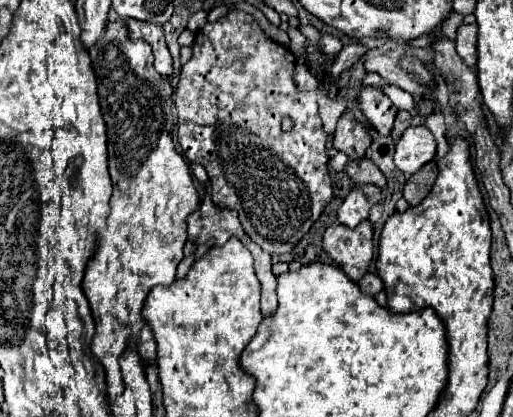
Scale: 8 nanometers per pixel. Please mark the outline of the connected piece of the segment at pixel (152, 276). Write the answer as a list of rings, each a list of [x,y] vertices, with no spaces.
[[[122,18],[108,20],[104,34],[94,46],[94,72],[98,80],[98,94],[102,104],[102,114],[108,128],[108,160],[114,194],[110,198],[110,214],[106,228],[97,232],[96,250],[90,258],[82,282],[82,290],[90,302],[92,316],[96,320],[96,334],[92,340],[92,354],[106,368],[108,398],[114,400],[124,390],[122,372],[118,366],[118,356],[126,348],[126,340],[134,338],[138,352],[144,360],[156,360],[156,342],[150,326],[142,316],[146,296],[154,286],[170,286],[176,278],[176,266],[184,258],[182,248],[186,244],[186,218],[200,204],[200,194],[194,188],[192,170],[182,154],[178,154],[172,130],[176,124],[176,108],[172,100],[172,86],[166,76],[158,76],[154,70],[154,54],[146,40],[132,40],[130,30]]]

